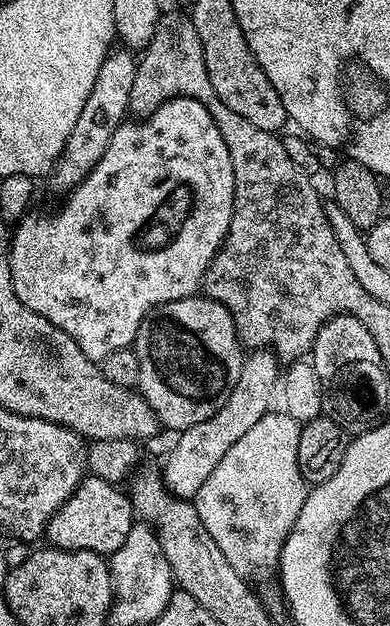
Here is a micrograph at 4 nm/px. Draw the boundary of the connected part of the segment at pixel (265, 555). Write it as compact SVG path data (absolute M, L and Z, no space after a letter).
M270 412L263 415L259 420L255 420L255 424L251 424L251 429L244 436L239 440L235 440L235 444L231 444L231 452L227 452L221 457L219 464L215 468L215 472L211 472L211 476L207 476L203 488L197 490L195 505L199 512L199 520L203 522L203 528L207 528L207 532L211 534L211 540L215 540L215 544L219 546L219 552L223 552L223 556L227 556L231 568L235 568L242 576L249 576L252 570L257 570L260 566L267 565L268 562L276 563L278 561L281 554L281 545L284 544L291 532L291 528L295 524L295 520L305 503L307 483L299 472L299 464L297 463L297 449L299 448L301 427L302 423L296 422L291 415L284 412L278 412L278 414Z

